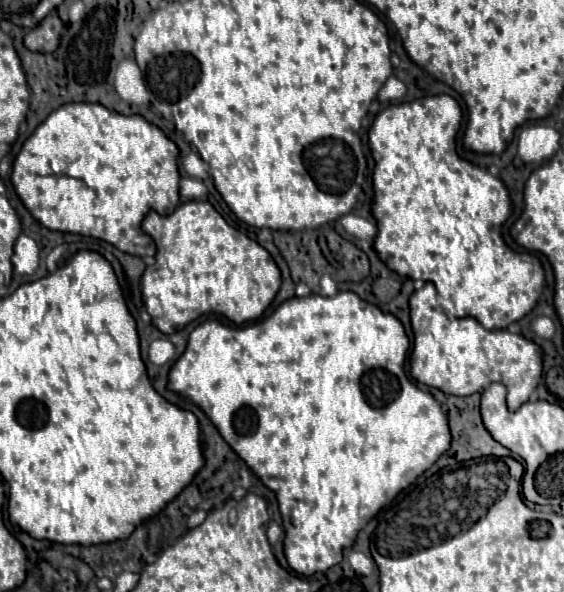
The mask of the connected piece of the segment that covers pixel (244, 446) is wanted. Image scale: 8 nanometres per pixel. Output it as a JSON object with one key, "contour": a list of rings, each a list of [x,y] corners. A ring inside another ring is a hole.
{"contour":[[[340,292],[332,298],[310,294],[304,298],[290,298],[282,302],[268,318],[258,320],[248,326],[226,326],[218,320],[202,322],[194,328],[188,338],[184,354],[168,372],[168,390],[192,400],[210,422],[218,428],[220,436],[230,444],[230,448],[246,462],[254,476],[266,486],[272,488],[278,500],[282,526],[284,526],[284,556],[288,566],[302,574],[312,576],[316,572],[326,572],[342,560],[344,548],[350,548],[356,540],[356,534],[382,510],[390,504],[406,486],[410,486],[424,470],[428,470],[446,448],[450,448],[450,432],[446,432],[446,414],[430,392],[420,390],[404,372],[404,358],[410,342],[404,332],[404,326],[392,316],[382,314],[380,308],[360,300],[354,292]]]}

